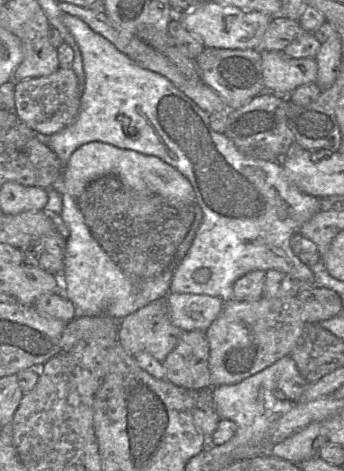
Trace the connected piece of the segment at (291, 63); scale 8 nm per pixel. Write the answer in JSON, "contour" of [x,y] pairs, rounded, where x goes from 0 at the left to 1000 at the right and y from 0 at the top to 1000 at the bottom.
{"contour":[[[759,108],[770,189],[840,206],[863,185],[919,176],[924,138],[916,123],[849,123],[828,110]]]}

